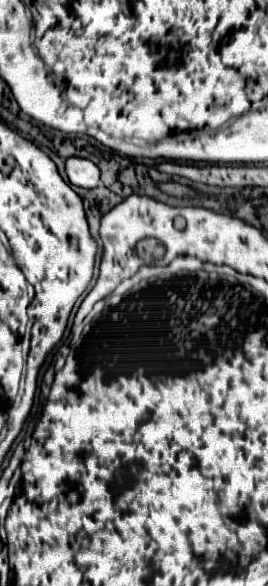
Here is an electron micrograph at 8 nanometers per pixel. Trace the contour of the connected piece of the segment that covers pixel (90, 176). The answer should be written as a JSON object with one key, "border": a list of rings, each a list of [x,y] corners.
{"border":[[[71,157],[67,159],[67,177],[73,185],[77,187],[85,187],[85,189],[93,189],[101,183],[99,179],[99,167],[89,161],[89,159],[81,159],[81,157]]]}

